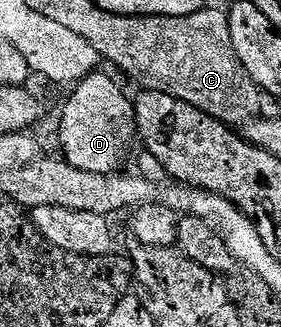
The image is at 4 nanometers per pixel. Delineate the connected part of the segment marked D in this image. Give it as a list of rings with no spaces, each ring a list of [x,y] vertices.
[[[98,70],[90,76],[82,76],[78,79],[65,109],[61,112],[61,152],[60,155],[75,170],[87,170],[87,174],[111,174],[121,172],[124,169],[125,159],[133,148],[133,140],[138,139],[137,109],[134,101],[125,97],[125,92],[109,76],[104,76],[104,71]]]

